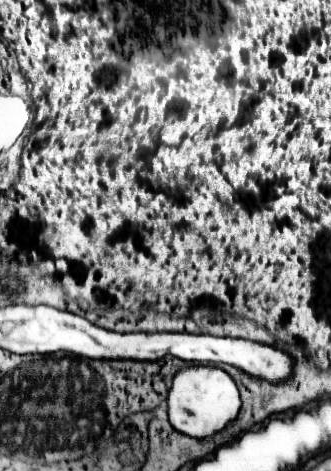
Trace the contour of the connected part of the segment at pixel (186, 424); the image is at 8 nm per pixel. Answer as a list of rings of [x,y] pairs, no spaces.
[[[189,364],[181,368],[173,378],[171,390],[167,392],[167,414],[171,426],[193,438],[205,438],[223,430],[233,418],[237,418],[239,408],[241,398],[235,382],[225,370],[211,364]]]

